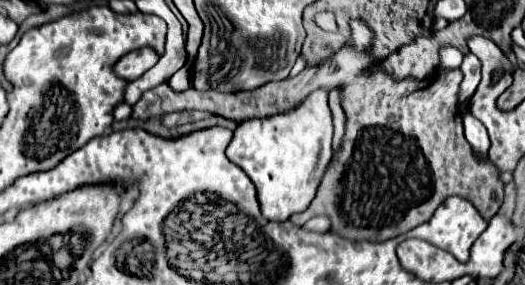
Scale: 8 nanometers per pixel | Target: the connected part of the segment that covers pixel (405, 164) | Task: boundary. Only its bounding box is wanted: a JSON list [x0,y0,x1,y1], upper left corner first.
[131,20,505,242]

